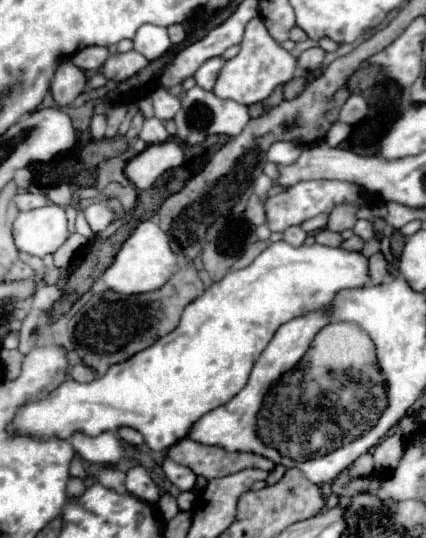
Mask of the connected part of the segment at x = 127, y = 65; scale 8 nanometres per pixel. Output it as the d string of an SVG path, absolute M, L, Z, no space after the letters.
M128 51L128 53L112 53L102 67L102 73L106 79L112 81L126 81L128 77L132 77L134 73L138 73L140 69L144 69L148 65L148 59L144 59L144 55L140 55L138 51Z

